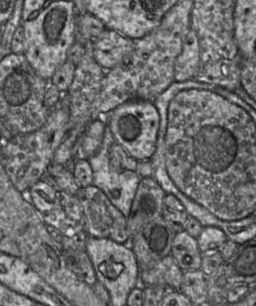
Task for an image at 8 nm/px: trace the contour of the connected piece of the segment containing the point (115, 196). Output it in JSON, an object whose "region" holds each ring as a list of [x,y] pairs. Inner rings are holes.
{"region":[[[106,124],[102,145],[99,151],[87,158],[93,170],[93,185],[101,189],[111,203],[125,217],[131,211],[141,176],[132,170],[117,172],[112,169],[109,159],[109,149],[115,143],[114,136]]]}

